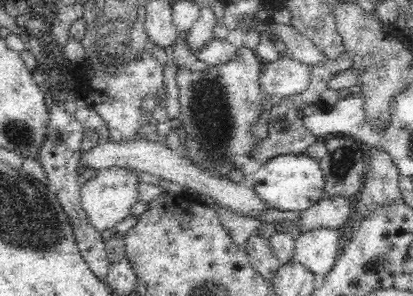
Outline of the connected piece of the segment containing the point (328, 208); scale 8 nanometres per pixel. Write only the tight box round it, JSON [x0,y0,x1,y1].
[292,198,351,238]

